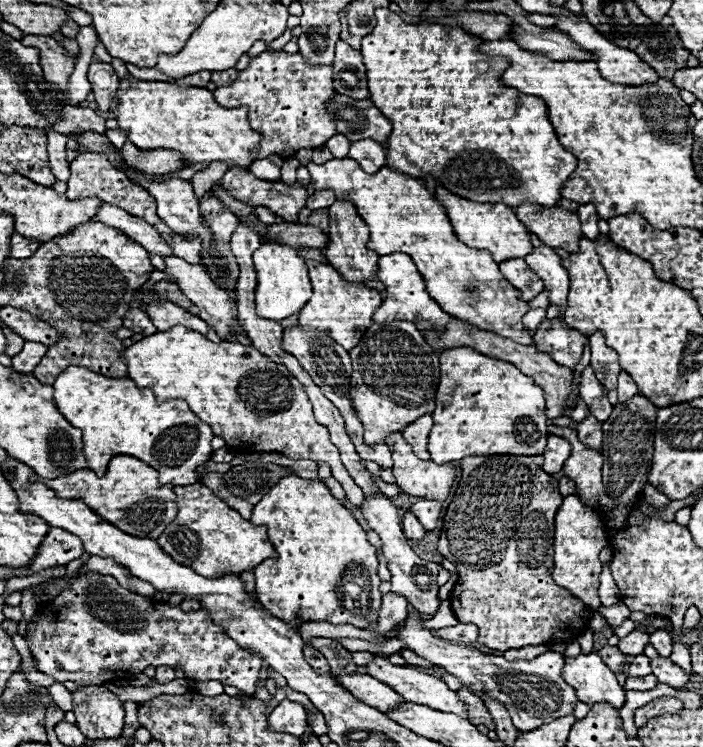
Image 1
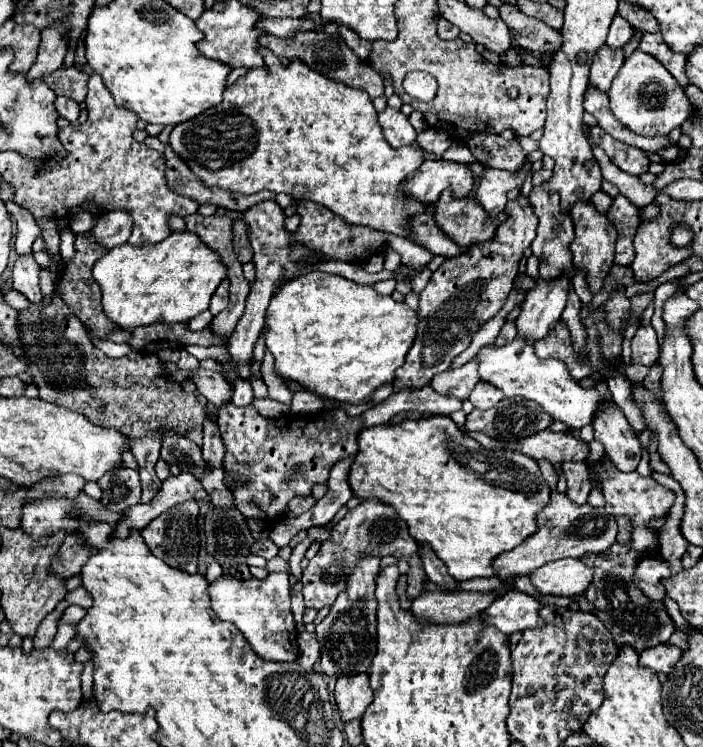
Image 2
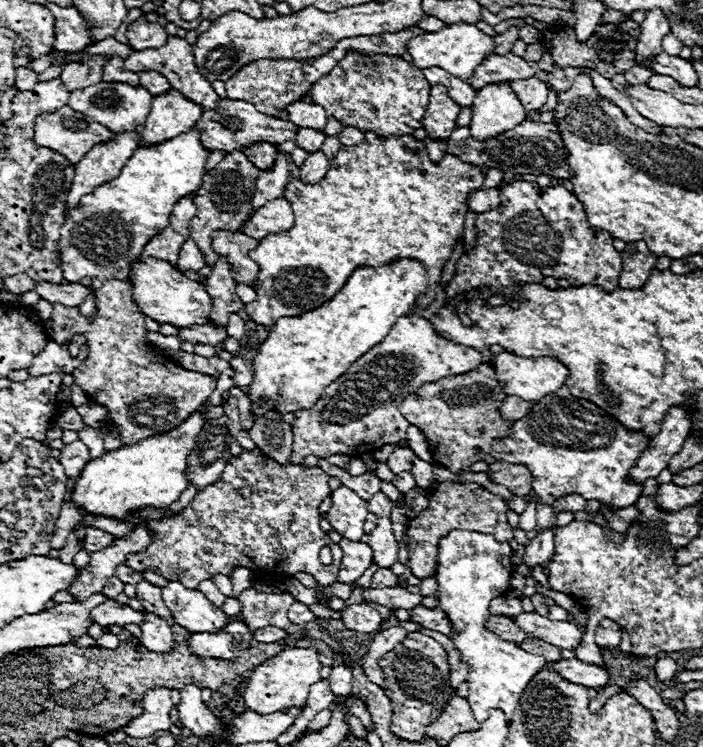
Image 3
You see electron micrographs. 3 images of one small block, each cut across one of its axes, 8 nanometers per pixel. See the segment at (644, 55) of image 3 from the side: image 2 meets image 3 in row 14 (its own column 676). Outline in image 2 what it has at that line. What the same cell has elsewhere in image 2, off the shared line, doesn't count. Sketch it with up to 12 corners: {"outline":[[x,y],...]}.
{"outline":[[672,644],[648,648],[640,664],[654,672],[670,672],[682,658]]}

